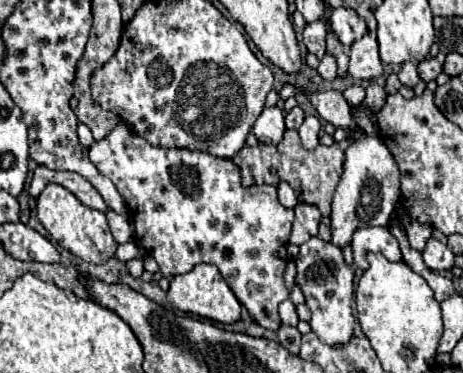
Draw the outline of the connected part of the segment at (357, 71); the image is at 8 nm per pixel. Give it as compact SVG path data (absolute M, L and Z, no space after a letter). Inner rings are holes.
M366 34L362 40L352 44L348 74L354 80L374 80L384 72L382 62L378 58L378 42L374 36Z

